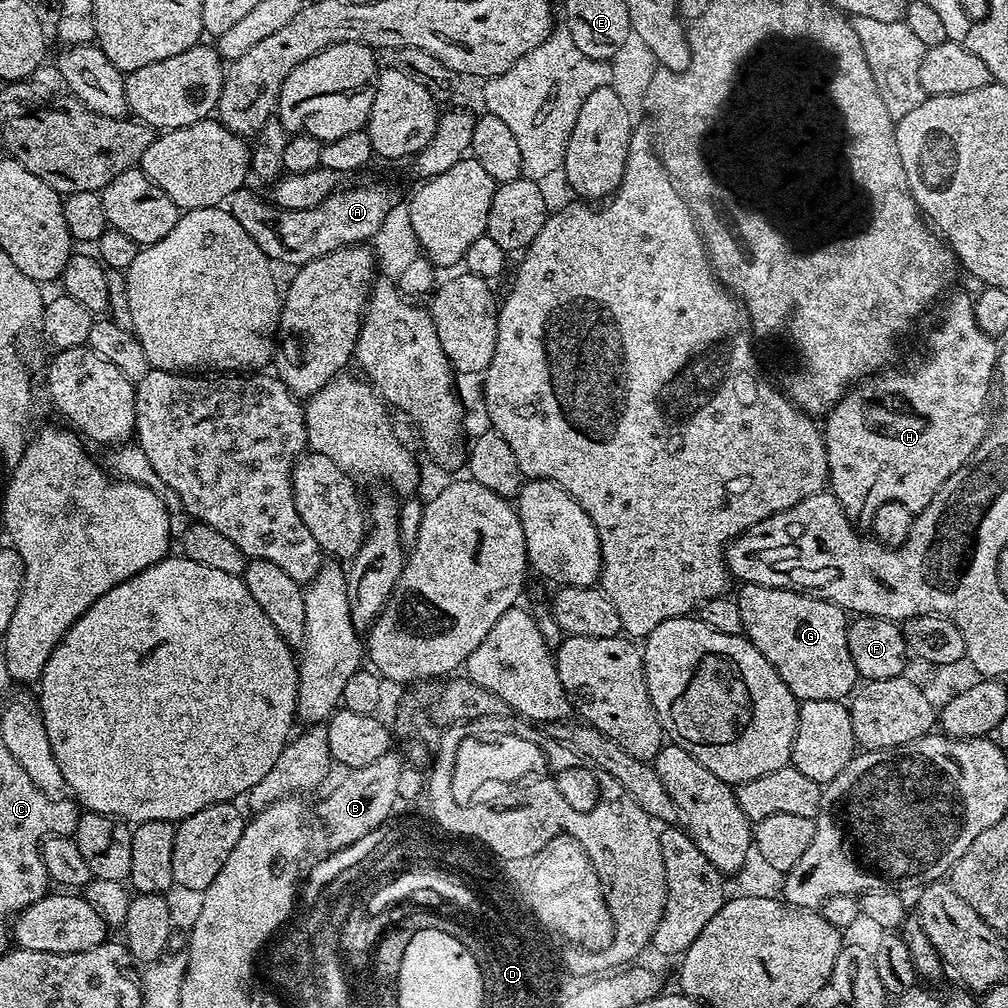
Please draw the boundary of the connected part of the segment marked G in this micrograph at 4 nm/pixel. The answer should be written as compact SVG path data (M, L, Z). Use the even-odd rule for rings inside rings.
M741 583L739 587L740 593L735 593L734 599L742 614L743 635L764 655L766 662L770 662L770 666L778 670L778 678L786 682L797 701L844 700L853 695L858 677L848 645L850 620L843 608L823 595L796 592L792 588L771 588L745 583Z

